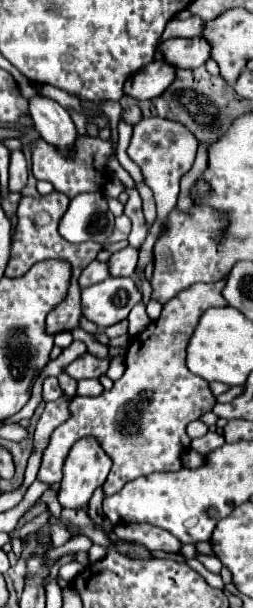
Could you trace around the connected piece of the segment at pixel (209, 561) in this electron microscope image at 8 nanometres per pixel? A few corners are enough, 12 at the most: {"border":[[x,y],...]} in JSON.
{"border":[[197,553],[197,559],[215,575],[221,573],[221,561]]}

